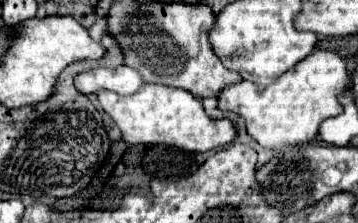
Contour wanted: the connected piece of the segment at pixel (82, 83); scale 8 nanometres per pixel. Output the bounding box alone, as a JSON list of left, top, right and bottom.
[74,64,146,96]

